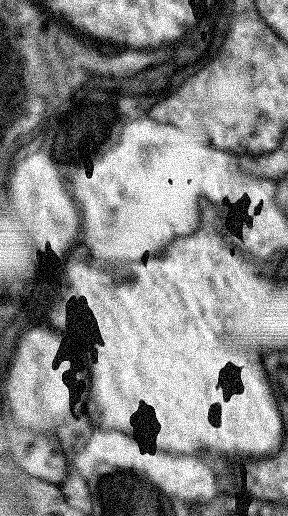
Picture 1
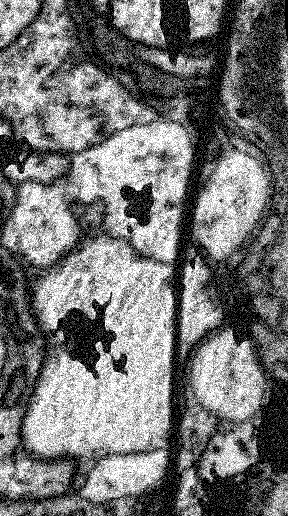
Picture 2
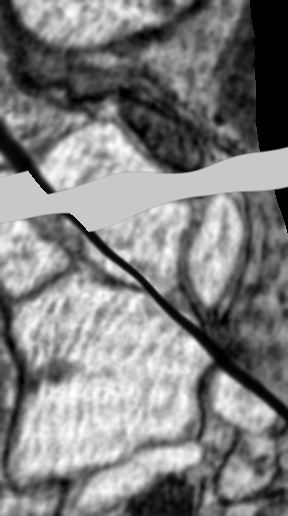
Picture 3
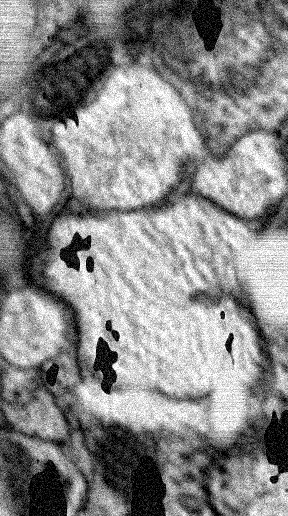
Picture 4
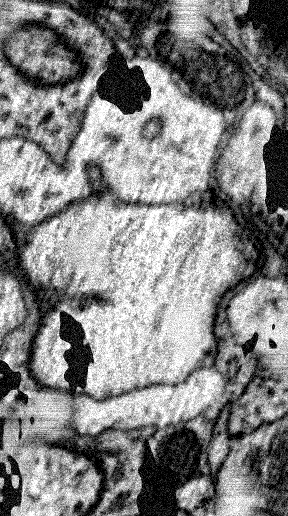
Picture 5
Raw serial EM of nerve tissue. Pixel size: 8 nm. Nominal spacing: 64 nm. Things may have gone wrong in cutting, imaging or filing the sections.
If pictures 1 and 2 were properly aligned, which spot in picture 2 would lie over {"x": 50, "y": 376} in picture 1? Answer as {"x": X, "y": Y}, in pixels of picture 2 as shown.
{"x": 220, "y": 374}

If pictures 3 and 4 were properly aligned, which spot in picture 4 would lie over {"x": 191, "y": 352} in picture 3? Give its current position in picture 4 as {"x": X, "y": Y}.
{"x": 84, "y": 278}

